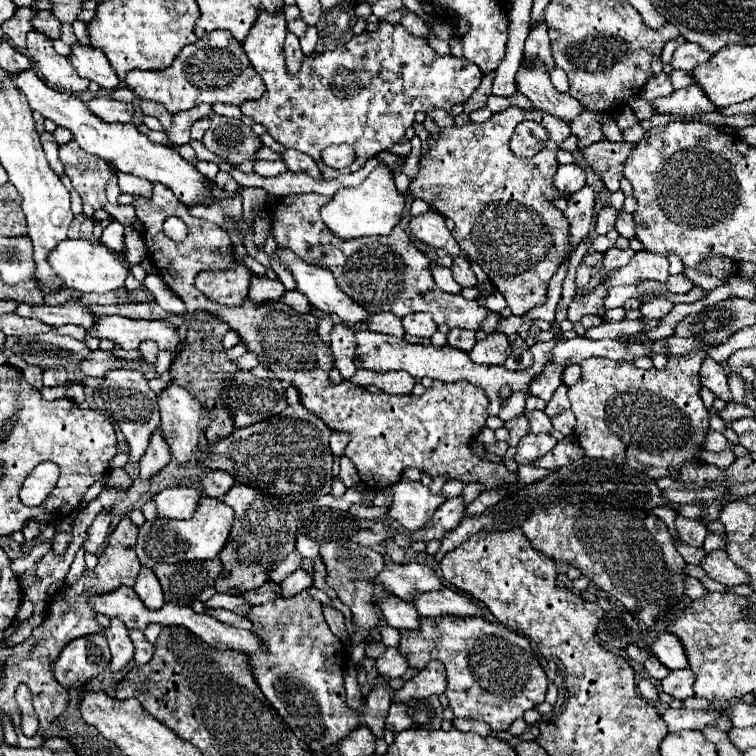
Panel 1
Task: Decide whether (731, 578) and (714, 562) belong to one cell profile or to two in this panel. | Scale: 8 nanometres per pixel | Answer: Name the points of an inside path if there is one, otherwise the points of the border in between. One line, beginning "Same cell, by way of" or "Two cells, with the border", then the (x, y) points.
Same cell, by way of (722, 570)

